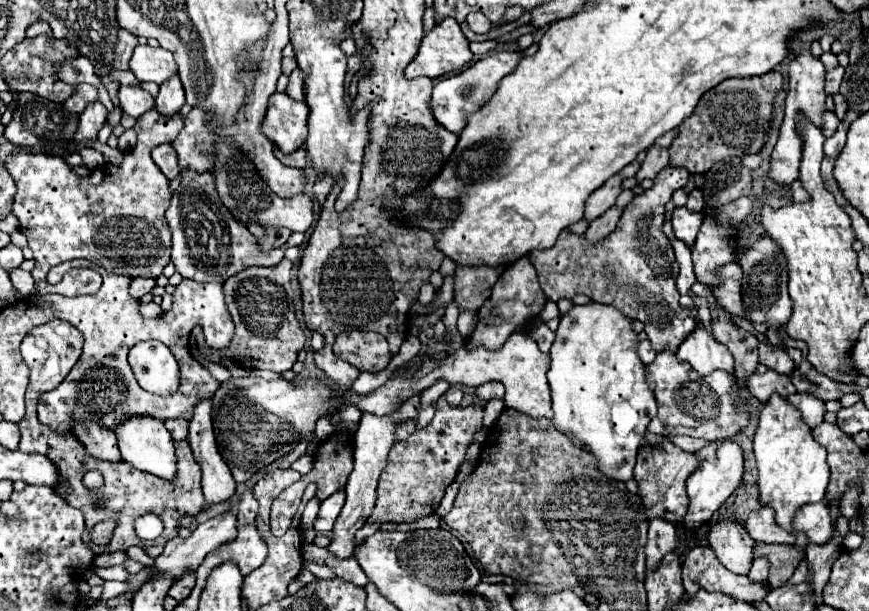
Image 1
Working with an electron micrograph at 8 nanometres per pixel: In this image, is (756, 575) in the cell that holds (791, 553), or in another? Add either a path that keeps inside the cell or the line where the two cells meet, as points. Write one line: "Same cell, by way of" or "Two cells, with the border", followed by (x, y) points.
Two cells, with the border (753, 559), (767, 558), (767, 560), (769, 561), (769, 575), (767, 580), (768, 585)

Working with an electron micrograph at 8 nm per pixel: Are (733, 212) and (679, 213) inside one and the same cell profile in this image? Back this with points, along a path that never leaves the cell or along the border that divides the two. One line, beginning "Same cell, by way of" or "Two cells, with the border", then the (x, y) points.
Two cells, with the border (692, 247), (694, 246), (697, 234), (699, 233), (700, 227), (702, 226), (704, 219)

